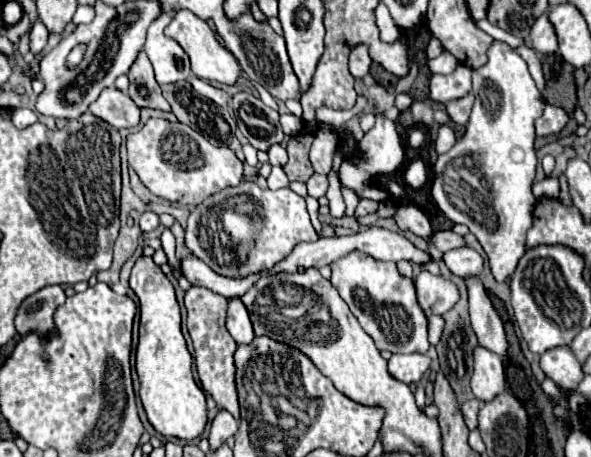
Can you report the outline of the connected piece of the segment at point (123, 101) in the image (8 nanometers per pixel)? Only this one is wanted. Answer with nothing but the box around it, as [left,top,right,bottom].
[90,88,140,130]

